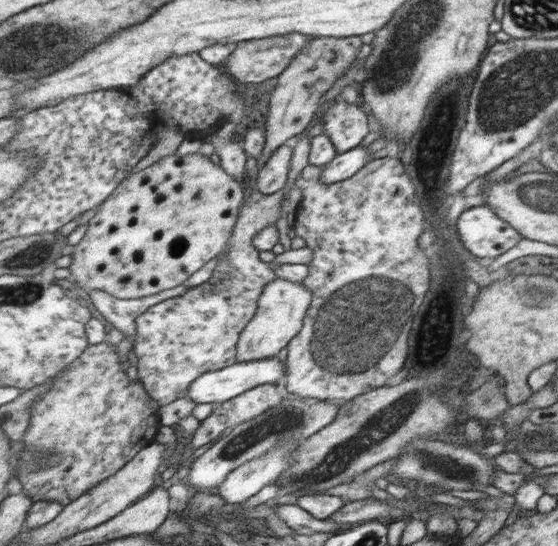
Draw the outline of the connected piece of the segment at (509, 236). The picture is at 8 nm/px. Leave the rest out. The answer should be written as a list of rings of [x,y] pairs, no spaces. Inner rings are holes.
[[[487,205],[465,208],[453,224],[460,242],[475,258],[498,259],[523,238]]]

